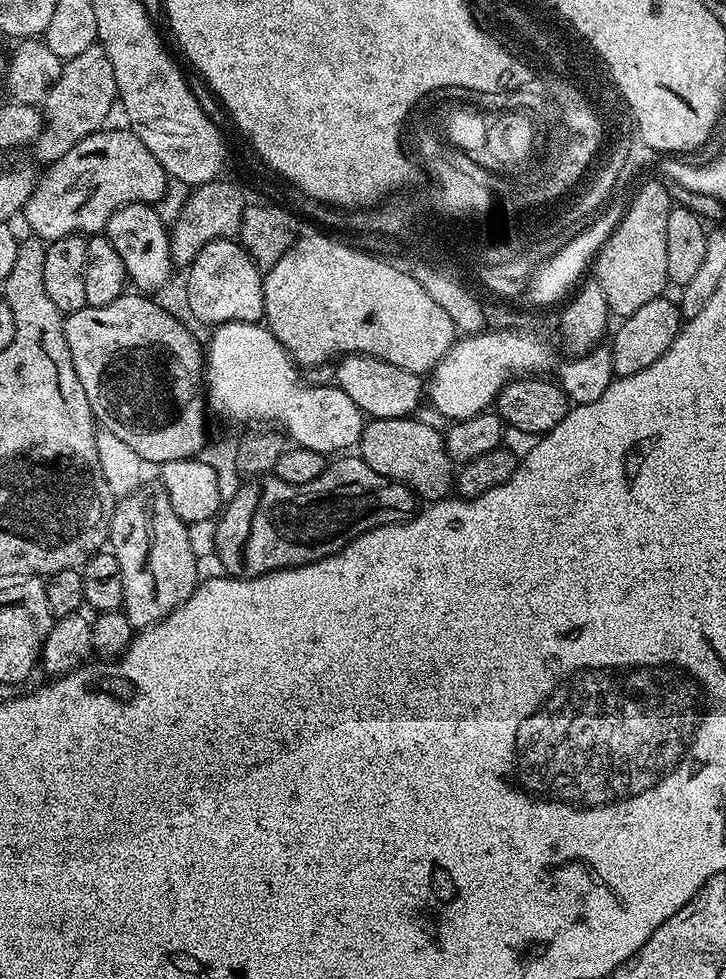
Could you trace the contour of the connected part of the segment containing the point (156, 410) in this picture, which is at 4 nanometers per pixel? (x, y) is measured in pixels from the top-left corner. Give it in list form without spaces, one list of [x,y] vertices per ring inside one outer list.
[[[125,294],[119,296],[118,299],[106,306],[98,306],[97,308],[85,306],[82,310],[70,312],[64,316],[64,337],[66,338],[66,346],[70,350],[70,358],[74,362],[74,370],[78,374],[78,382],[82,382],[82,390],[86,390],[88,405],[90,406],[96,424],[103,431],[114,434],[114,438],[126,442],[126,446],[130,446],[130,450],[134,450],[134,454],[138,454],[143,460],[147,460],[149,465],[159,466],[166,462],[190,460],[199,457],[203,453],[200,451],[204,448],[204,408],[206,412],[205,349],[202,347],[201,341],[199,344],[192,337],[191,330],[178,317],[171,316],[164,308],[159,308],[152,301],[152,298],[149,298],[147,295],[136,295],[140,296]]]

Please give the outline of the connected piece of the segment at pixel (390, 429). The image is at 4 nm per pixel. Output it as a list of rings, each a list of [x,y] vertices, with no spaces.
[[[403,416],[369,419],[360,429],[358,455],[370,470],[378,470],[378,474],[406,485],[421,501],[435,502],[453,491],[454,461],[446,450],[441,429],[416,419]]]

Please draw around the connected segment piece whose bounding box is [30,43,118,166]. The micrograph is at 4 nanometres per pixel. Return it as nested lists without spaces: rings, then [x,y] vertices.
[[[99,43],[91,44],[86,50],[82,50],[82,54],[63,61],[60,77],[44,96],[42,115],[46,123],[40,137],[30,145],[33,158],[41,160],[41,165],[44,166],[62,158],[62,154],[66,154],[66,150],[73,148],[82,138],[86,138],[91,132],[101,131],[109,123],[108,115],[117,104],[114,66],[110,66],[110,58]]]

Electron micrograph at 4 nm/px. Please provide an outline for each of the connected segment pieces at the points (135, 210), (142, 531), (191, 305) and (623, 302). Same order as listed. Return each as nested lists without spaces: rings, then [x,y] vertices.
[[[127,204],[114,214],[110,214],[106,229],[108,241],[118,250],[124,260],[124,270],[129,281],[137,284],[137,289],[152,294],[172,276],[172,246],[170,232],[166,224],[151,204]]]
[[[156,490],[149,502],[141,494],[125,496],[115,505],[108,521],[108,544],[112,548],[111,555],[118,562],[122,570],[122,590],[124,603],[122,611],[134,630],[143,630],[164,620],[190,594],[194,594],[198,583],[195,570],[197,549],[192,549],[192,540],[188,537],[189,525],[183,524],[170,506],[167,494],[163,490]]]
[[[225,238],[207,244],[192,259],[192,263],[187,265],[186,272],[188,272],[188,285],[185,286],[184,292],[188,295],[188,308],[192,311],[194,319],[201,320],[204,324],[212,324],[211,326],[234,322],[259,324],[264,320],[264,277],[247,250],[235,239]]]
[[[656,180],[646,181],[637,190],[636,197],[626,204],[618,226],[594,257],[594,282],[602,286],[608,311],[616,318],[634,314],[646,302],[661,299],[665,295],[664,287],[670,284],[666,270],[666,218],[670,218],[674,199],[673,193]]]

